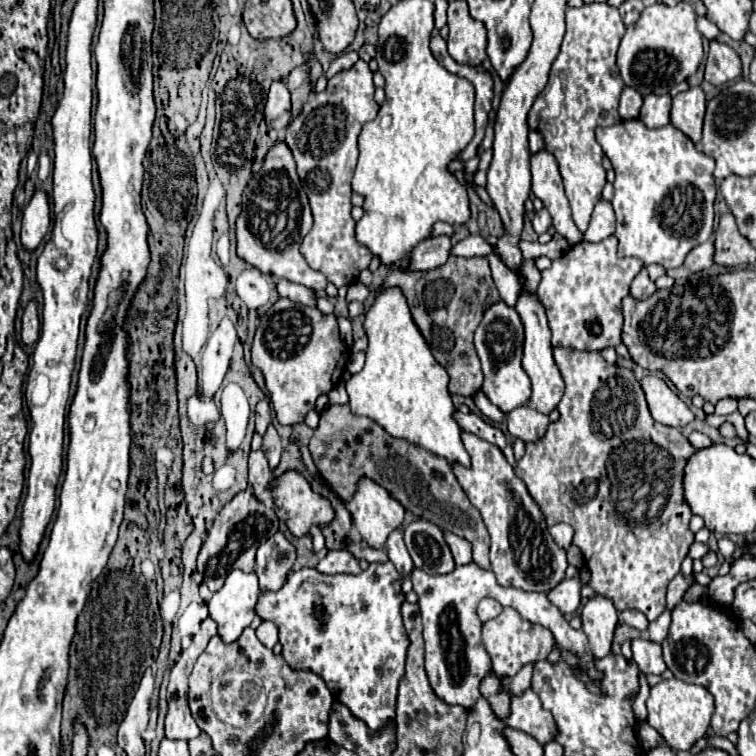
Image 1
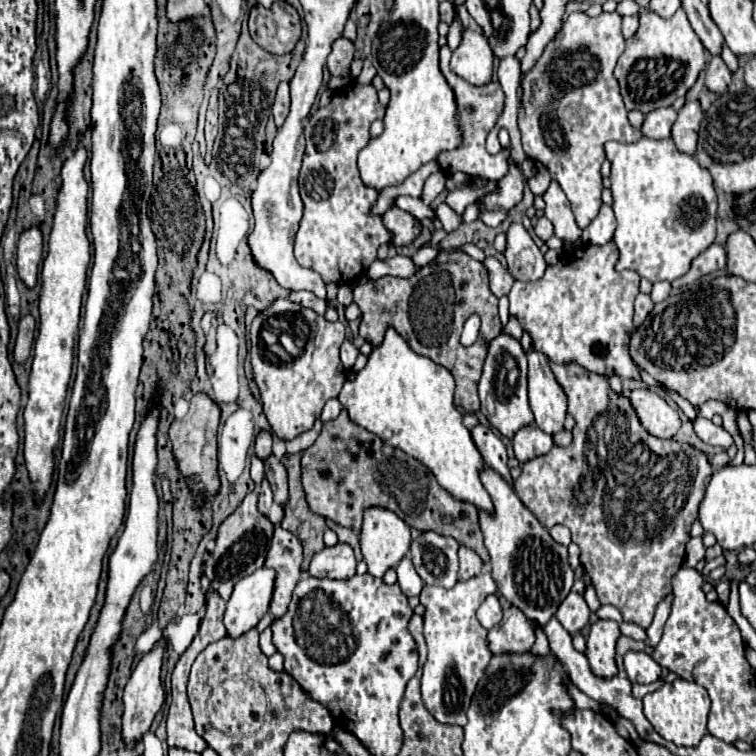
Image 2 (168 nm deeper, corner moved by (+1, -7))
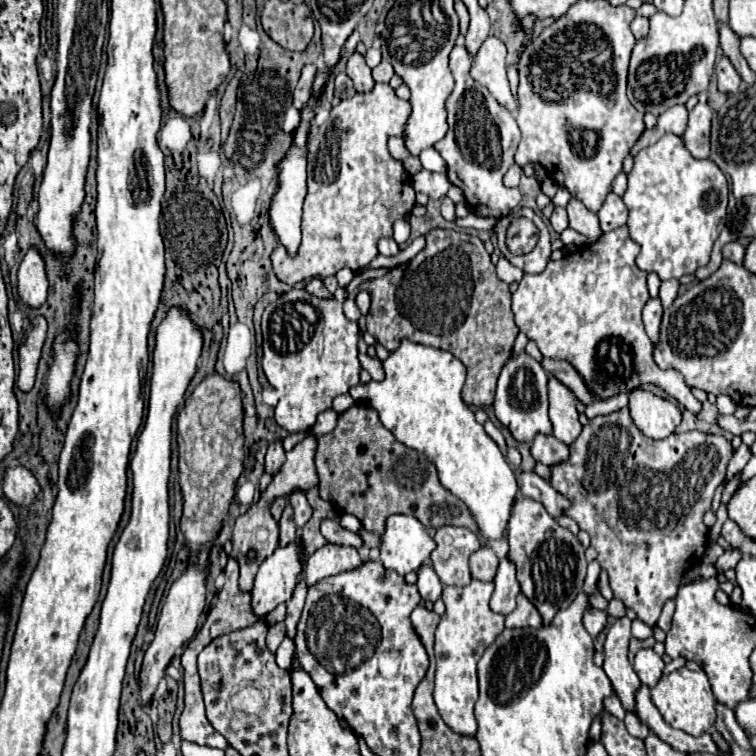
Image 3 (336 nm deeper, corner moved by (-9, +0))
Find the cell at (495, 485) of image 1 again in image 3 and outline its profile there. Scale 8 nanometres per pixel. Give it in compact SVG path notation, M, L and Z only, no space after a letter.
M516 496L512 504L512 514L506 528L508 538L508 558L516 564L516 580L520 590L538 608L544 624L552 624L552 616L558 610L568 608L572 600L582 592L582 582L586 576L584 548L574 534L558 526L558 522L548 516L546 508L526 496Z

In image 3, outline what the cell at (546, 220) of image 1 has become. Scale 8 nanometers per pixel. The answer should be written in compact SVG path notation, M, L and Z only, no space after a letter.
M556 206L554 208L554 212L552 212L552 216L550 216L550 224L552 224L552 228L560 234L562 230L566 230L568 228L568 216L566 216L566 208L560 208L560 206Z

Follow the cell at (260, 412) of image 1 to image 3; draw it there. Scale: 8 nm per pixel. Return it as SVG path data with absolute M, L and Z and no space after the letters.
M276 440L268 446L268 452L266 452L266 472L270 474L276 474L280 470L284 462L284 448L282 448L282 440Z

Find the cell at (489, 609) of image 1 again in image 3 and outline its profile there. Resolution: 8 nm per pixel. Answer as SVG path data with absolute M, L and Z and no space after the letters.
M508 558L500 560L500 566L498 566L498 572L494 578L496 588L490 598L490 608L502 616L510 614L516 608L516 596L518 596L520 588L518 588L514 574L516 574L514 564Z

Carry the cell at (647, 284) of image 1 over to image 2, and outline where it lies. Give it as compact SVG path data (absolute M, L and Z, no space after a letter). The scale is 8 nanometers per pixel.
M640 293L636 297L636 303L634 303L634 327L640 327L642 321L648 317L648 313L654 309L654 303L650 299L650 295L644 295Z

